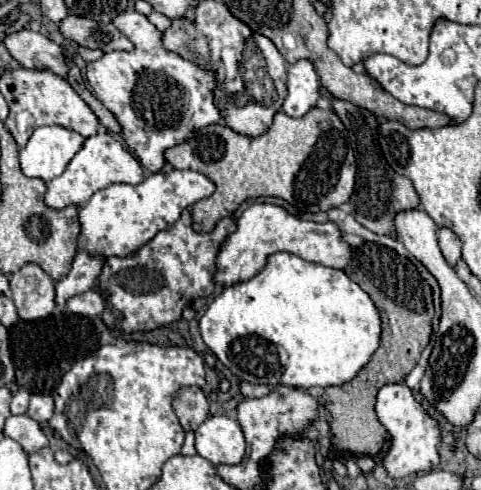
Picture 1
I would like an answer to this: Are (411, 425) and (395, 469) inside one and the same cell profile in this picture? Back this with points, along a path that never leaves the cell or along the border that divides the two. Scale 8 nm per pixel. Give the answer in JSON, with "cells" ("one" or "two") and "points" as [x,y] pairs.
{"cells":"one","points":[[408,455]]}

